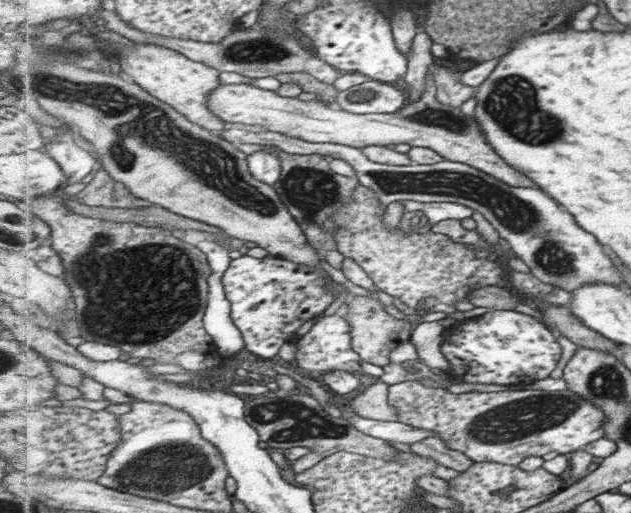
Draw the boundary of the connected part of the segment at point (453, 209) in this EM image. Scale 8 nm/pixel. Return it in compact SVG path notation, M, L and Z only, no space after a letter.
M401 200L405 210L416 216L418 210L424 212L425 222L436 224L442 220L464 220L474 216L474 209L454 202L425 203L415 200Z

